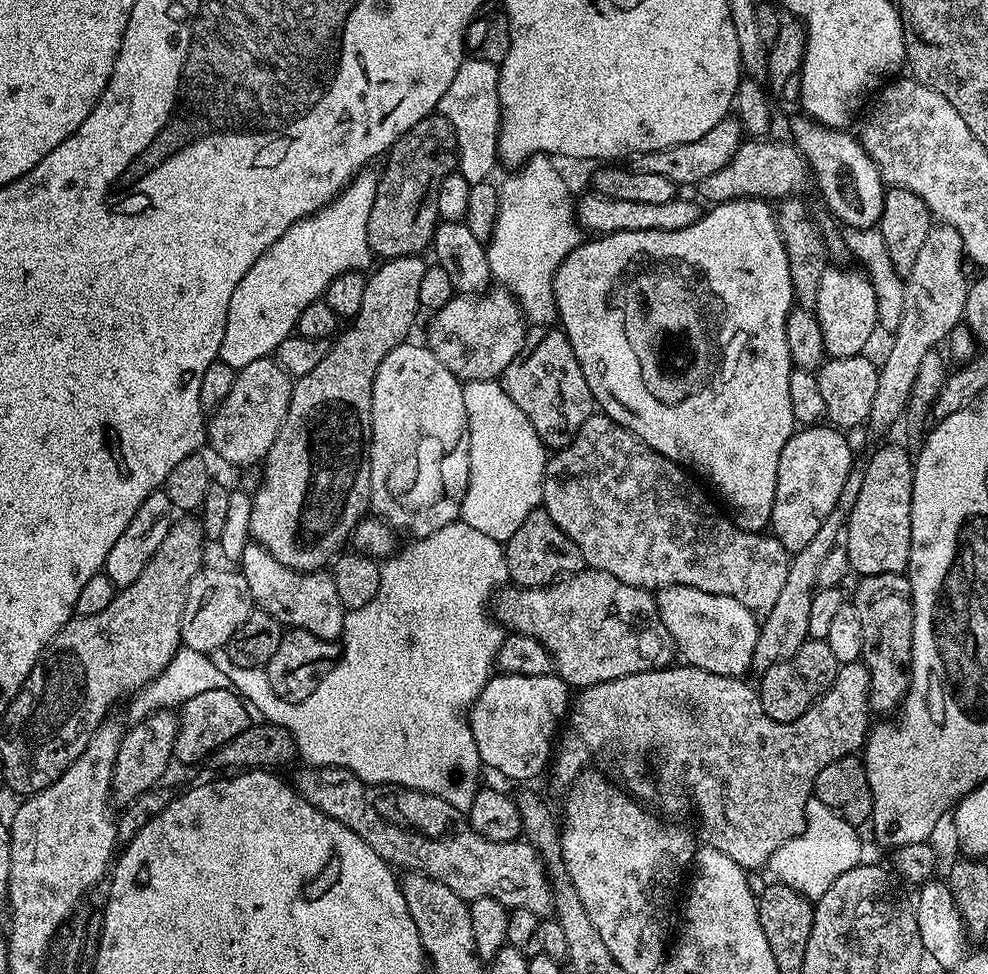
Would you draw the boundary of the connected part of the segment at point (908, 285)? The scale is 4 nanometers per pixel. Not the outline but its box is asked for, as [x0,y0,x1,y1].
[866,223,970,432]

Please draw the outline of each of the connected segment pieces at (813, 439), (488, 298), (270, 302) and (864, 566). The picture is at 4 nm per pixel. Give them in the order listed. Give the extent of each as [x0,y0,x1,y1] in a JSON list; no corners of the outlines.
[[771,426,854,554],[426,286,526,381],[218,171,377,370],[843,444,914,577]]

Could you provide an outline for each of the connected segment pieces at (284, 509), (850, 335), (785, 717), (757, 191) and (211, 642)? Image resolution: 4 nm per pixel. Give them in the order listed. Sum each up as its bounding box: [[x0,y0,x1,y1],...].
[[250,254,429,572],[814,267,880,360],[758,638,838,724],[698,138,810,205],[180,567,254,654]]

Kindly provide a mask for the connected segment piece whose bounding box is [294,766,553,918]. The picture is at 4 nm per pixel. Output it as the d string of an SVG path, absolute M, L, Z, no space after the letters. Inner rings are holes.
M304 766L301 769L294 779L296 793L310 802L310 806L322 810L322 814L354 830L354 834L358 834L358 838L362 838L370 850L374 850L397 869L426 874L442 882L442 886L450 886L450 890L454 890L454 894L466 902L489 896L502 902L509 910L525 908L541 918L553 911L551 886L543 859L524 838L510 842L490 842L475 832L461 809L450 806L450 802L425 792L415 792L413 788L398 788L394 784L368 784L365 780L359 780L349 768Z

